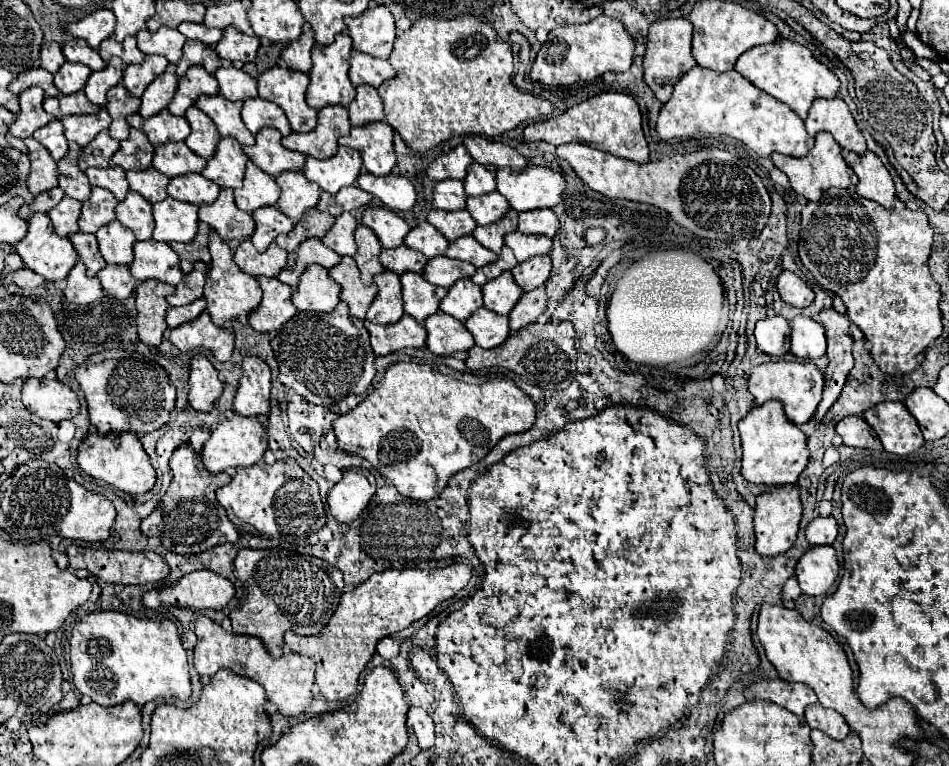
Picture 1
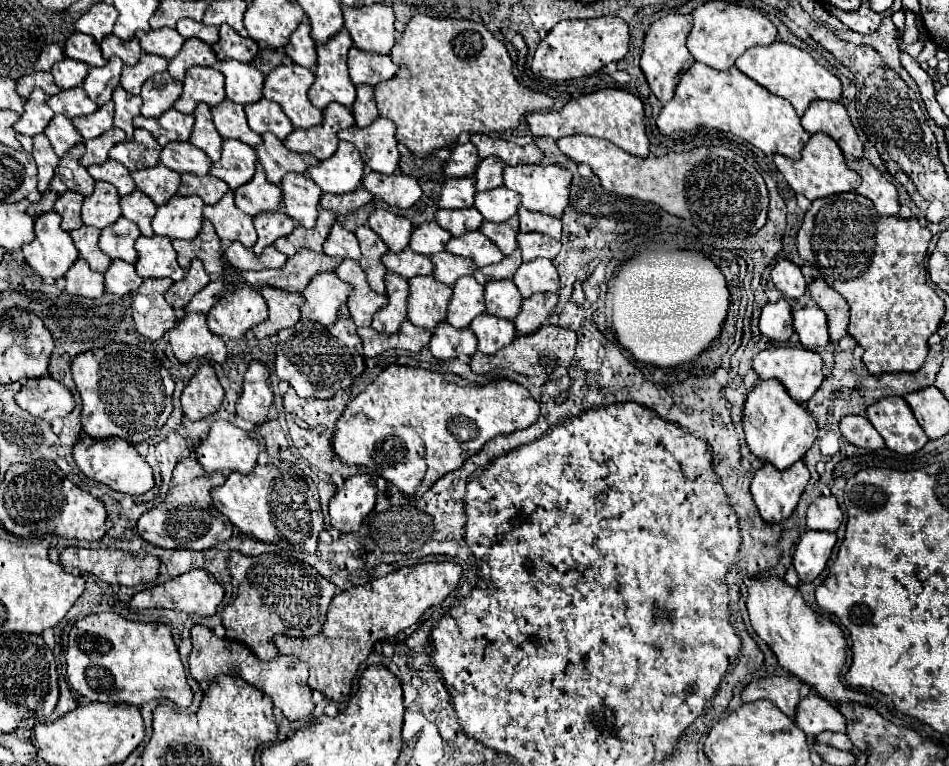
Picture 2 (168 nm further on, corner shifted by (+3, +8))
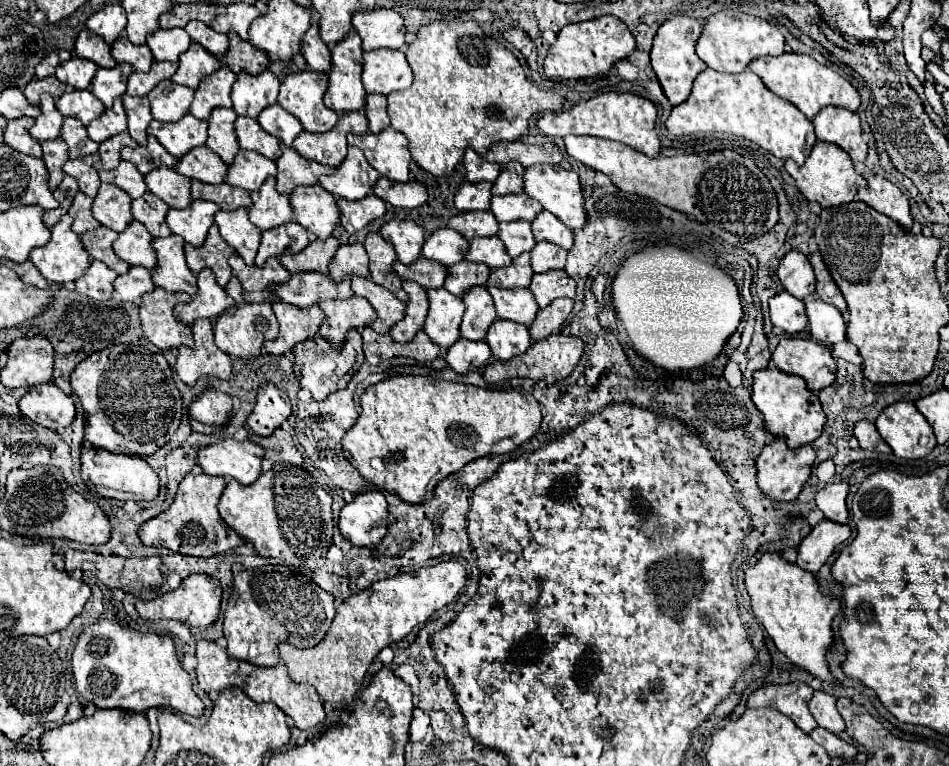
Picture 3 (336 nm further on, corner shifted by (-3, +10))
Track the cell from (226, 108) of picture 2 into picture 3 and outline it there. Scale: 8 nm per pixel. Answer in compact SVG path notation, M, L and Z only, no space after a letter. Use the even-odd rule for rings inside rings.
M240 119L236 121L236 135L240 141L242 149L250 149L256 151L272 161L276 161L282 155L282 147L280 147L280 139L268 135L258 121L254 119Z

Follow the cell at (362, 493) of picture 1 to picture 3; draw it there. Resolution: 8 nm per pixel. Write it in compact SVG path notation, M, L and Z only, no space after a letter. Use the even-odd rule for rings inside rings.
M366 491L346 503L340 511L338 529L356 547L380 543L388 531L388 505L380 491Z

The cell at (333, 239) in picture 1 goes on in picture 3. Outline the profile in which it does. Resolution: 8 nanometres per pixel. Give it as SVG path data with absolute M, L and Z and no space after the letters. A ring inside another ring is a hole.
M360 243L354 245L342 245L336 251L336 259L332 259L332 271L330 279L334 283L340 283L346 275L348 277L368 277L368 255Z

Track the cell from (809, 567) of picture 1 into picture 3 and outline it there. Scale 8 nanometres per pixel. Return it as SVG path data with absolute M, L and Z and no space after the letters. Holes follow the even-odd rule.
M822 519L798 545L796 563L810 573L818 573L834 549L850 537L850 527Z

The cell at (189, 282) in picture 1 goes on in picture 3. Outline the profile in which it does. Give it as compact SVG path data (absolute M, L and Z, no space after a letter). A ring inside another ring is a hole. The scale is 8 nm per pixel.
M202 269L198 273L198 291L190 303L176 305L176 321L192 325L196 319L218 319L224 311L236 307L236 301L216 285L212 271Z

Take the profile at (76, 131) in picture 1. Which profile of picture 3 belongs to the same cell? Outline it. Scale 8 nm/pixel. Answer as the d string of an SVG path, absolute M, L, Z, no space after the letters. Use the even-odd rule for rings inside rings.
M116 97L114 99L114 105L110 109L104 111L104 115L100 115L100 119L94 119L90 125L88 125L88 135L96 141L96 143L102 143L118 133L124 133L128 129L126 125L126 111L124 111L124 105L122 105L122 99Z

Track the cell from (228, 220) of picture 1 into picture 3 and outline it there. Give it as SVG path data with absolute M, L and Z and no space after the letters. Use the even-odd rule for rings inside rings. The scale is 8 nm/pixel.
M218 211L216 213L216 225L220 227L220 235L224 241L236 249L236 253L244 259L246 265L254 265L254 257L258 253L260 237L262 233L252 227L248 219L248 211Z

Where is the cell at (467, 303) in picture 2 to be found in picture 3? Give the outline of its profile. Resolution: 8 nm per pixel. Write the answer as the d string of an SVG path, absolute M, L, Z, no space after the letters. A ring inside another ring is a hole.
M476 287L468 291L468 295L462 295L462 301L466 305L466 311L460 323L460 337L468 341L484 341L486 331L498 319L488 289Z

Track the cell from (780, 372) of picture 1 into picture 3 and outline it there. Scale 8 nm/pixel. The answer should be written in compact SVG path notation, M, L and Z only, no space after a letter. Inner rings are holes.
M782 337L772 353L772 365L790 375L804 377L808 389L814 393L830 387L836 379L836 361L830 347L812 339Z

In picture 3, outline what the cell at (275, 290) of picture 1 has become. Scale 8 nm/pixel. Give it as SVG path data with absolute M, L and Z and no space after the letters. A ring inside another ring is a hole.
M276 299L272 303L272 309L276 313L276 319L280 323L280 333L274 343L264 343L264 349L272 355L288 355L292 353L294 345L314 339L318 335L318 329L326 321L326 315L320 307L310 307L308 311L296 311L296 307L290 307L288 303Z

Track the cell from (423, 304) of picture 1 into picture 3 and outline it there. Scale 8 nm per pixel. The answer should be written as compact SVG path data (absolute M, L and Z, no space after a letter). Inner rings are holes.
M444 287L428 291L430 311L424 323L426 335L442 349L452 347L460 339L460 321L464 315L462 299L452 297Z

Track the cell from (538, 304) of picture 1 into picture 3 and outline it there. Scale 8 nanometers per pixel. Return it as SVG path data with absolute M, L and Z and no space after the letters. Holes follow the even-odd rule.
M556 299L548 305L548 309L540 309L536 323L532 323L530 327L532 339L540 341L552 333L560 333L562 325L568 321L572 305L574 305L572 299Z

